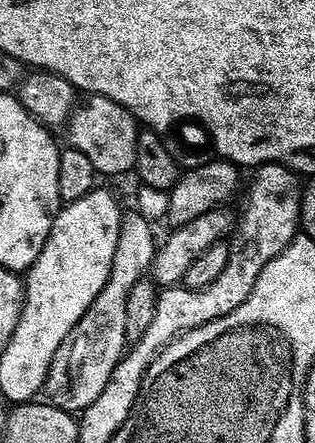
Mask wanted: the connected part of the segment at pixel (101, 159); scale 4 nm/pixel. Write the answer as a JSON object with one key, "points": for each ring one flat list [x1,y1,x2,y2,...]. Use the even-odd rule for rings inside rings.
{"points":[[89,95,83,100,85,101,81,101,71,113,66,130,69,147,84,154,97,175,122,176,128,172,133,173,137,169,140,147,138,122,122,105,103,96]]}

